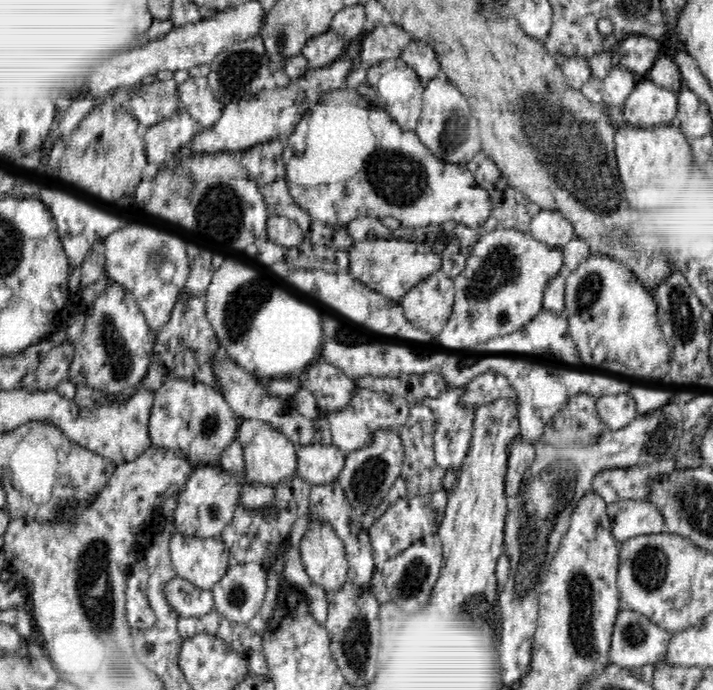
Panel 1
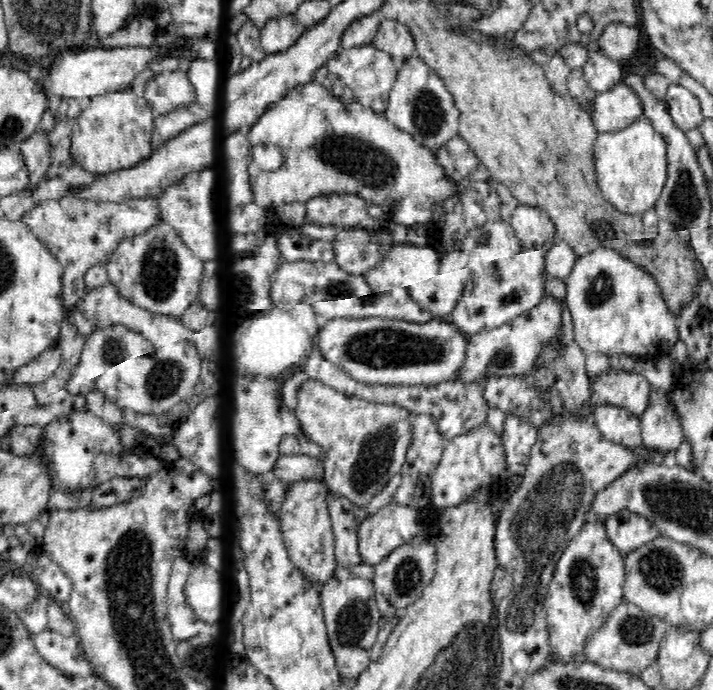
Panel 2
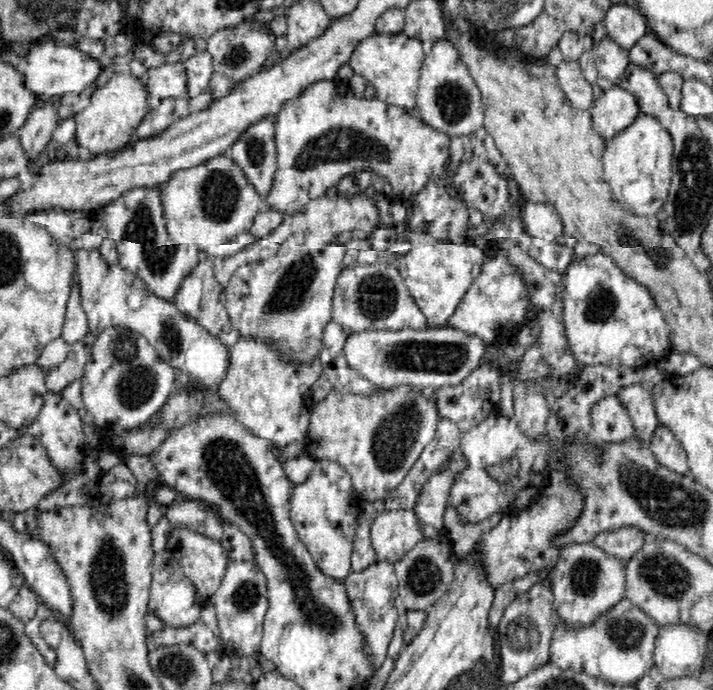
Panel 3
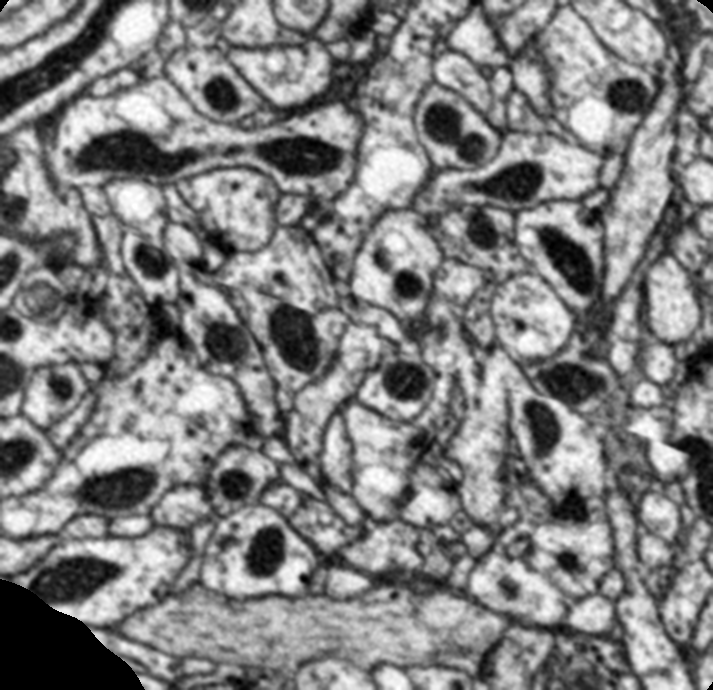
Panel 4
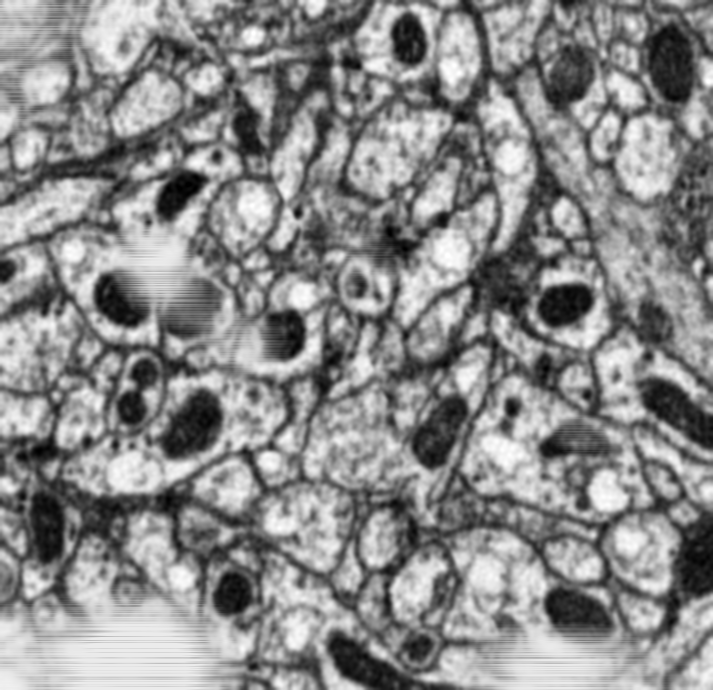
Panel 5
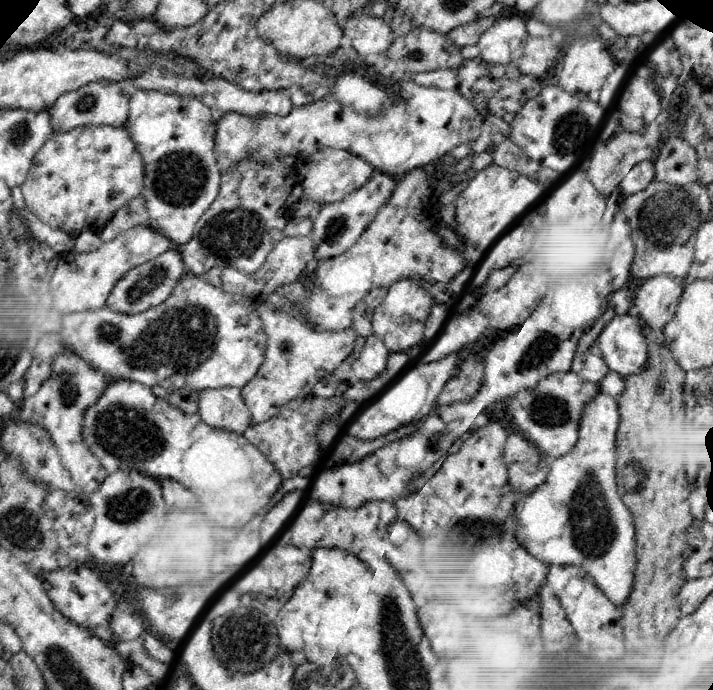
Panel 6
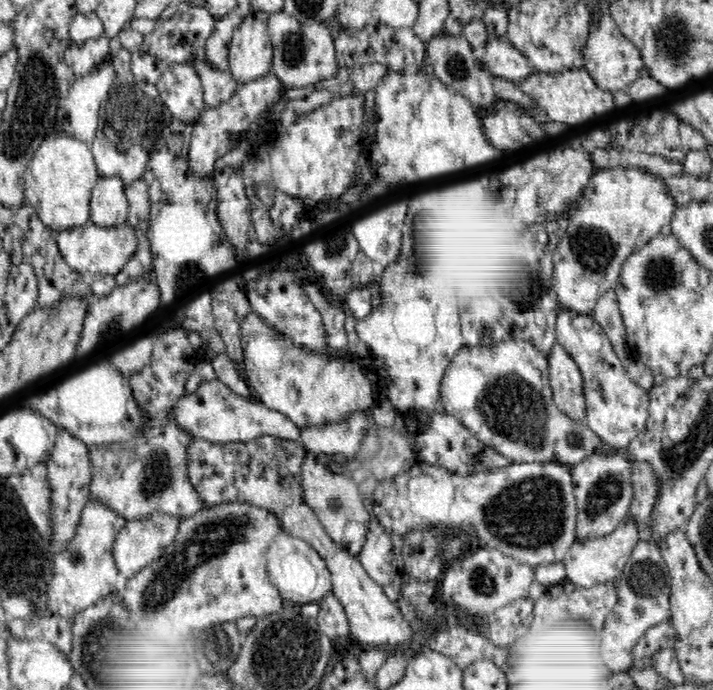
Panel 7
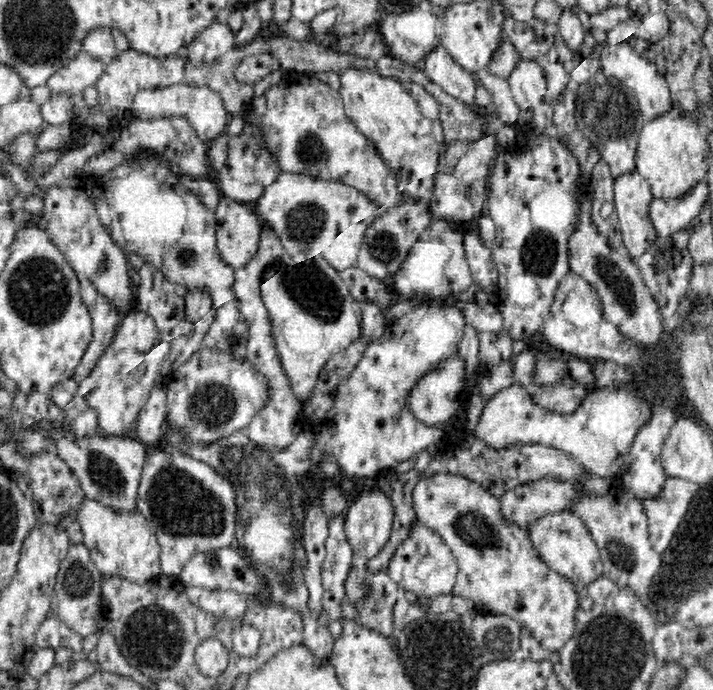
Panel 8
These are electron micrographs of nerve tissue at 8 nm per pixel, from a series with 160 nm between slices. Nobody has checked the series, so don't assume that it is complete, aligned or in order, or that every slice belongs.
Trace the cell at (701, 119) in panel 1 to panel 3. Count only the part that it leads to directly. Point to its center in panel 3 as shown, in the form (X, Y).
(699, 99)

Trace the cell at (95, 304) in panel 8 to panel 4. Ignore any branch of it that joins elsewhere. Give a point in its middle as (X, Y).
(519, 119)

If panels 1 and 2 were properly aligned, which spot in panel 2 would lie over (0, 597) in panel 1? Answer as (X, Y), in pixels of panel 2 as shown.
(26, 597)

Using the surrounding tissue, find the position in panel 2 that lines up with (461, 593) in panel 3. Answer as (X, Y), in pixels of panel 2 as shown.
(449, 587)

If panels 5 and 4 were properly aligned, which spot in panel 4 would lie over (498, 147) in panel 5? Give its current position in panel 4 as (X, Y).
(434, 579)

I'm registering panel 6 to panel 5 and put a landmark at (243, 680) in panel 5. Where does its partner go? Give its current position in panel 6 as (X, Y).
(97, 584)

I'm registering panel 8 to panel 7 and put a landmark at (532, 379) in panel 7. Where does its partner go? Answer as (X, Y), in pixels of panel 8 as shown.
(187, 381)

